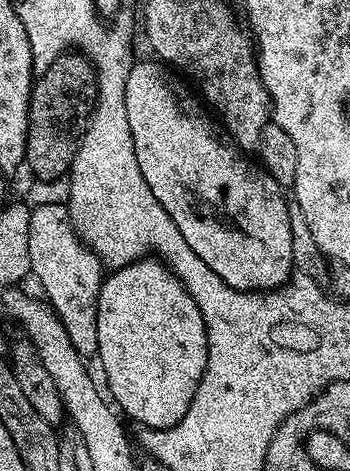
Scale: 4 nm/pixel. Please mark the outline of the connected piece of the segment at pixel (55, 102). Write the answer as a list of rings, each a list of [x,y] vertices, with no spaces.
[[[64,51],[59,57],[54,59],[54,63],[50,63],[46,69],[35,78],[32,86],[32,105],[28,109],[28,146],[24,148],[24,156],[26,158],[27,168],[32,168],[31,176],[37,181],[45,181],[46,179],[58,179],[65,176],[72,168],[72,160],[78,151],[81,141],[84,140],[84,132],[88,130],[88,122],[92,120],[92,109],[96,106],[96,68],[92,66],[92,62],[79,51]]]

